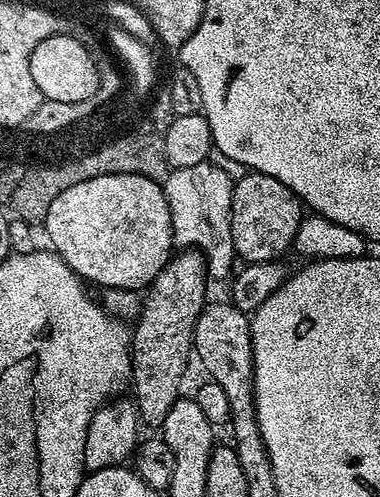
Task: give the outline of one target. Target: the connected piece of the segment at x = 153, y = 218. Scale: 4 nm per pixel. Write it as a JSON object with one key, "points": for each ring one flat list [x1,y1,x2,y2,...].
{"points":[[110,173,97,175,97,179,85,179,85,183,73,183,73,187,61,191,61,195,53,199,45,228,51,240,50,248,58,253,60,259,84,282,103,289,142,290,150,286,173,256,169,203,163,194,162,184,145,175]]}

